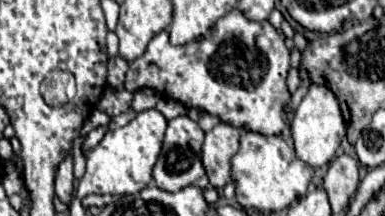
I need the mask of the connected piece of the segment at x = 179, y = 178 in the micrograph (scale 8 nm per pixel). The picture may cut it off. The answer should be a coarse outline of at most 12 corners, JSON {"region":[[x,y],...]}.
{"region":[[169,121],[153,169],[157,187],[179,191],[205,173],[203,129]]}

